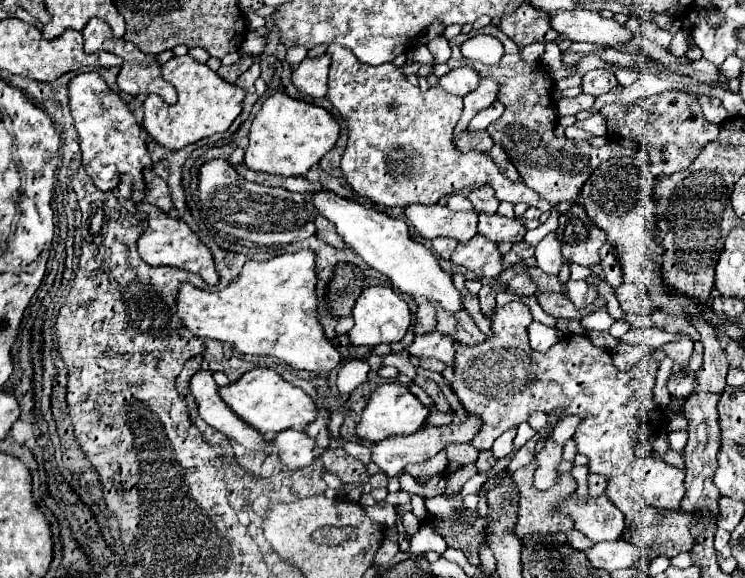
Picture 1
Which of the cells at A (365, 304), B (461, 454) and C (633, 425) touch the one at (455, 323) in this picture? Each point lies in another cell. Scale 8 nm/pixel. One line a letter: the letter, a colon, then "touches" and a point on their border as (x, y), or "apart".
A: apart
B: apart
C: touches (470, 344)

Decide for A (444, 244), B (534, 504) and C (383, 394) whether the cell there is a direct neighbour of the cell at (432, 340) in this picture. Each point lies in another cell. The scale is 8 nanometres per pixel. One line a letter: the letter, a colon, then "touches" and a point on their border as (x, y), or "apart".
A: apart
B: apart
C: apart

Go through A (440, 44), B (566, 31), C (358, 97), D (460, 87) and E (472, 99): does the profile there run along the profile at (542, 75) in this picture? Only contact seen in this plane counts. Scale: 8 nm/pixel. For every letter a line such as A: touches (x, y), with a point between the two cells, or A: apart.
A: touches (451, 51)
B: apart
C: touches (536, 192)
D: touches (469, 66)
E: touches (496, 83)

